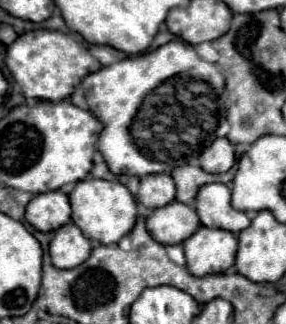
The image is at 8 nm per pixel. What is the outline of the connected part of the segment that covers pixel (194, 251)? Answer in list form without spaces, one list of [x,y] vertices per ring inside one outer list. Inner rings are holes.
[[[201,225],[189,239],[183,241],[183,249],[189,273],[205,277],[209,273],[223,273],[233,265],[237,239],[229,231]]]

